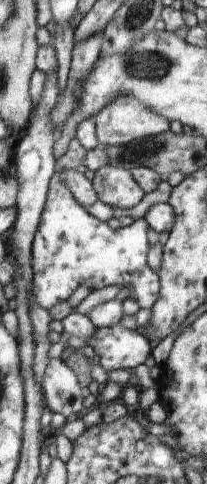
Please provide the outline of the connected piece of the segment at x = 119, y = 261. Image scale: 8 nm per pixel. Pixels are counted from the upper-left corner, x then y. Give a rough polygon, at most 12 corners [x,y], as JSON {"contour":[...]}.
{"contour":[[57,168],[32,247],[49,310],[80,287],[160,299],[144,217],[110,229]]}

